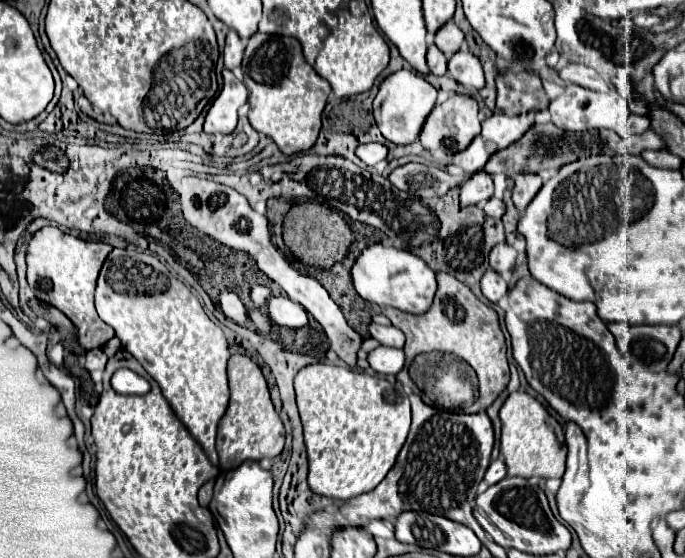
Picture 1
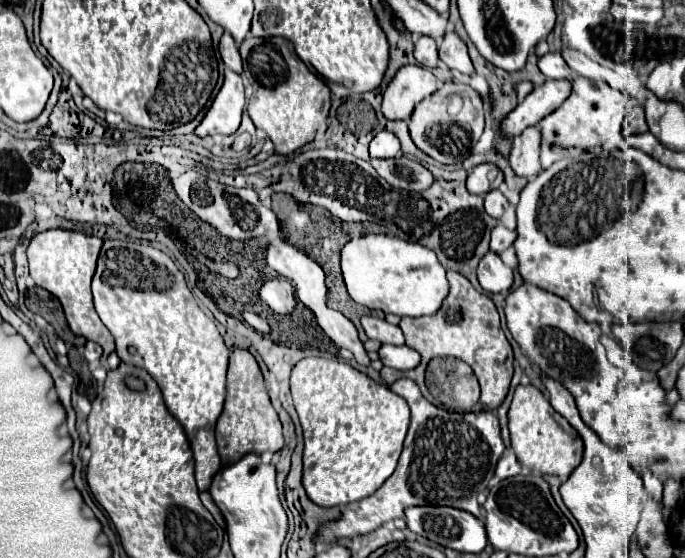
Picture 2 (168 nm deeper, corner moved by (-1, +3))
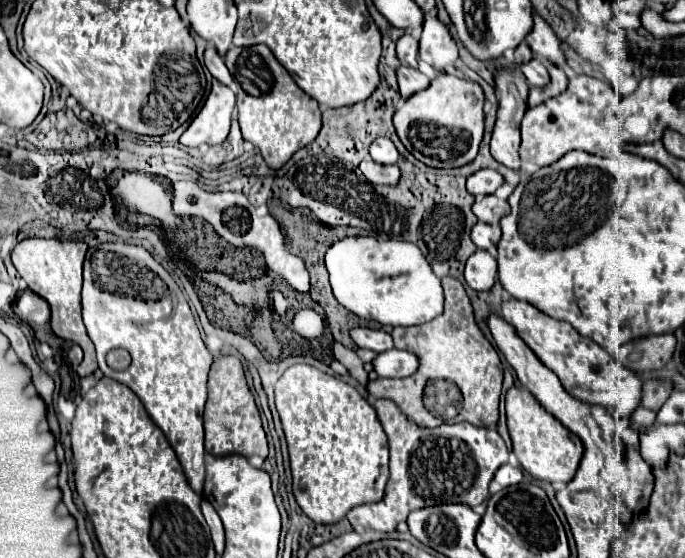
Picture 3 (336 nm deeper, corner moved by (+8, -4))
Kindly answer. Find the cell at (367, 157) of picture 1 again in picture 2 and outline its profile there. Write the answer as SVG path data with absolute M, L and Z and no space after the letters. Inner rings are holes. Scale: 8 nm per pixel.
M379 132L369 145L371 158L396 158L401 153L401 146L395 134L391 132Z

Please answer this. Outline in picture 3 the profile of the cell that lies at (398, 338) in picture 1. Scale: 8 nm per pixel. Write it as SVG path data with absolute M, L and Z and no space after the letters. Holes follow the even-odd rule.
M354 327L350 331L354 343L362 349L372 349L376 353L388 351L392 349L392 337L388 333L384 333L382 329L370 329L370 327Z

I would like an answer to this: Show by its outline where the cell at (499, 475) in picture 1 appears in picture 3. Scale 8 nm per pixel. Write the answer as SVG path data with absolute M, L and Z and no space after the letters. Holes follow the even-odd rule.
M506 463L502 465L496 475L494 475L494 481L500 483L502 487L510 487L510 485L516 485L522 481L522 469L518 465L512 465L512 463Z

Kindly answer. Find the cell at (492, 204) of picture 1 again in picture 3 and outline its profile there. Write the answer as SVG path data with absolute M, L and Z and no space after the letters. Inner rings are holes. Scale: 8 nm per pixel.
M484 195L484 197L476 197L472 211L478 217L478 221L498 225L498 221L510 213L510 207L508 201L502 201L496 195Z

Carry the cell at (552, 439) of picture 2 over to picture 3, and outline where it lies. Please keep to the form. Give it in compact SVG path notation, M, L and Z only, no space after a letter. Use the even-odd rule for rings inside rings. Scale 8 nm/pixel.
M512 387L506 393L506 423L512 439L512 453L518 457L518 463L534 479L548 483L568 483L582 459L584 447L582 441L570 433L558 419L548 415L544 407L522 387Z

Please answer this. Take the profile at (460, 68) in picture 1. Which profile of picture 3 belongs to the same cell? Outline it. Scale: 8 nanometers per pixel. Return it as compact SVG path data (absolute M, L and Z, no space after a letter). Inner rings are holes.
M426 17L420 37L420 59L432 65L436 71L448 71L456 65L458 47L450 37L444 23L434 17Z

